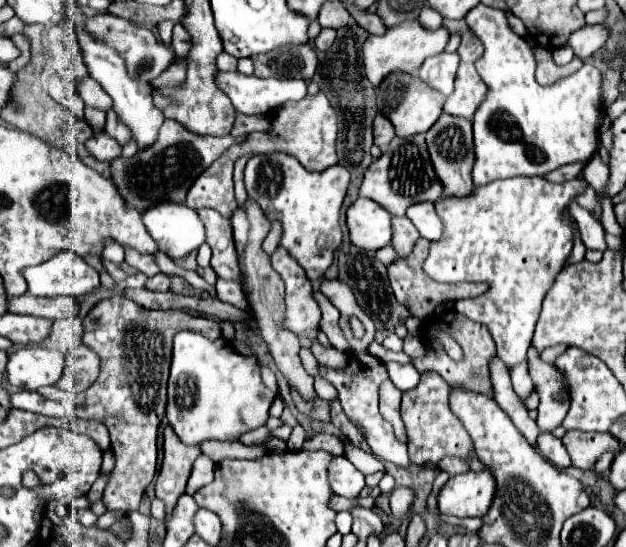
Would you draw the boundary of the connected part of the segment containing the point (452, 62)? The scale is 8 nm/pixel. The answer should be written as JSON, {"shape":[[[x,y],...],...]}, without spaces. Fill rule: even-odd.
{"shape":[[[439,53],[435,57],[425,59],[425,63],[419,67],[419,77],[433,89],[441,91],[443,95],[451,95],[457,67],[459,67],[457,53]]]}

